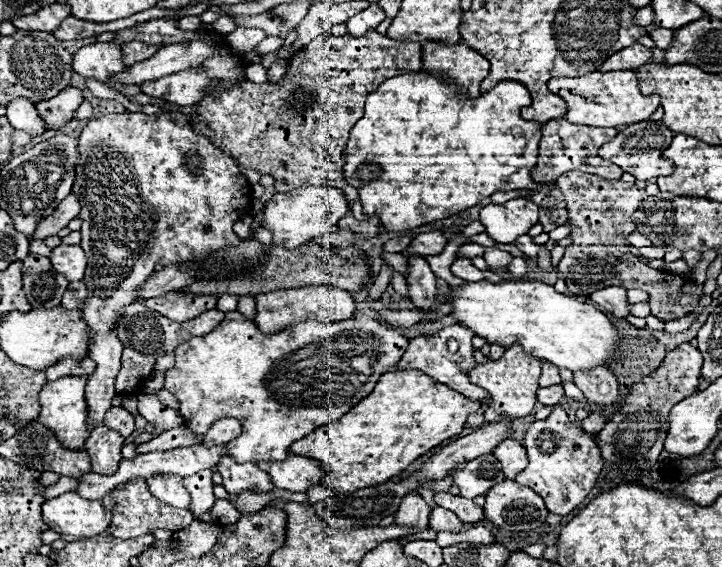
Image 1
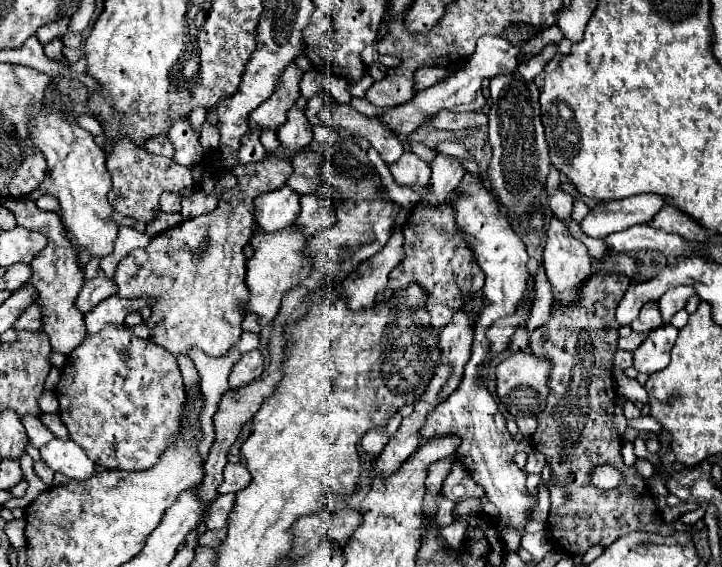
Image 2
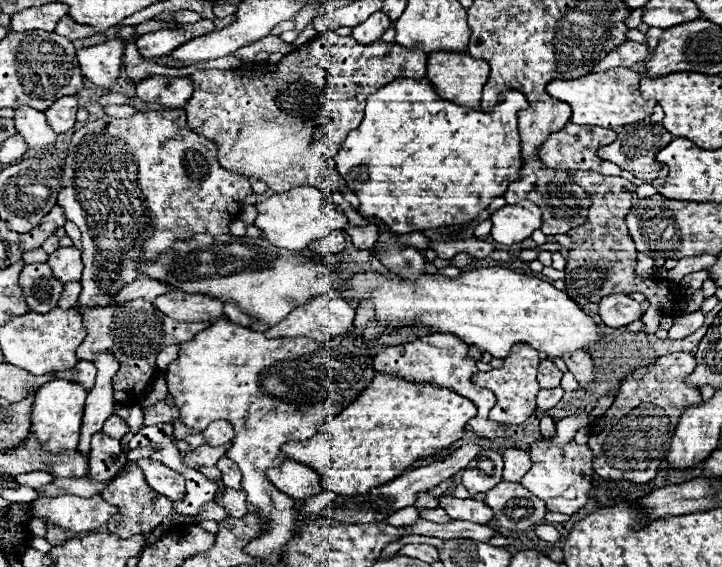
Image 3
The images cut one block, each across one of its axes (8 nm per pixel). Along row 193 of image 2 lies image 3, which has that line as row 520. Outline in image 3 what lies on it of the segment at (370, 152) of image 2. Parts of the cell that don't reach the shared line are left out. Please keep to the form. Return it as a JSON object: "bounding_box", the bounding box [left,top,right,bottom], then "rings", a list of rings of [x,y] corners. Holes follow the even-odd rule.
{"bounding_box":[384,506,419,526],"rings":[[[414,506],[406,507],[398,512],[394,512],[392,516],[389,516],[384,522],[392,526],[411,526],[419,518],[418,511]]]}

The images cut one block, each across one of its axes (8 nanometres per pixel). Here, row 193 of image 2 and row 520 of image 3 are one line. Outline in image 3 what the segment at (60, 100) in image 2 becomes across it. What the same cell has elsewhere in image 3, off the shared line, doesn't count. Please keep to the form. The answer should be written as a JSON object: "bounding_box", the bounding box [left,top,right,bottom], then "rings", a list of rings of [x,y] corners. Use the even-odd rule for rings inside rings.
{"bounding_box":[32,494,116,532],"rings":[[[70,494],[40,498],[32,502],[34,516],[46,524],[60,526],[70,532],[94,532],[104,526],[114,514],[116,506],[98,498],[74,498]]]}

